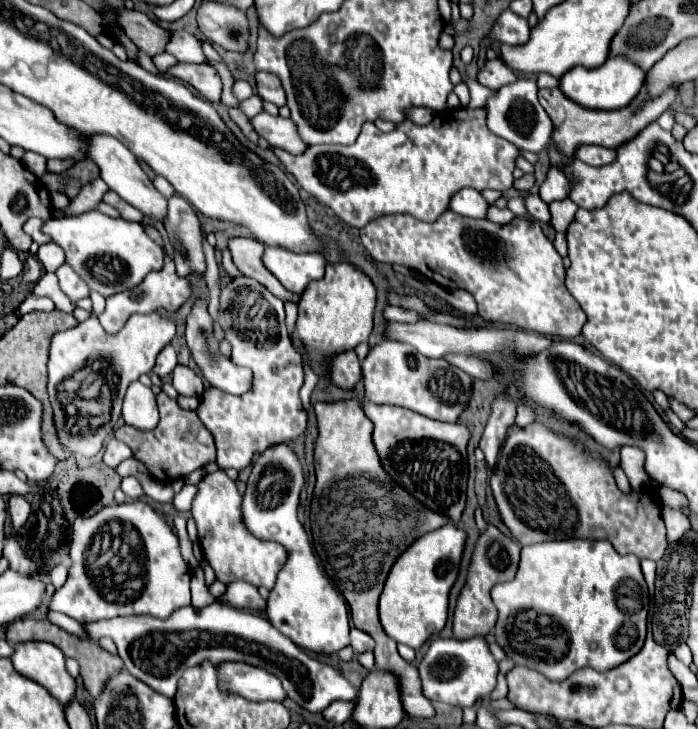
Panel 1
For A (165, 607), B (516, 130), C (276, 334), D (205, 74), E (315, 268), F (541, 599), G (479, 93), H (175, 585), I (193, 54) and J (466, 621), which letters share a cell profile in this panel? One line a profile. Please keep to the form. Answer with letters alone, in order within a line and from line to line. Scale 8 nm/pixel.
A H
B
C
D
E
F
G
I
J

